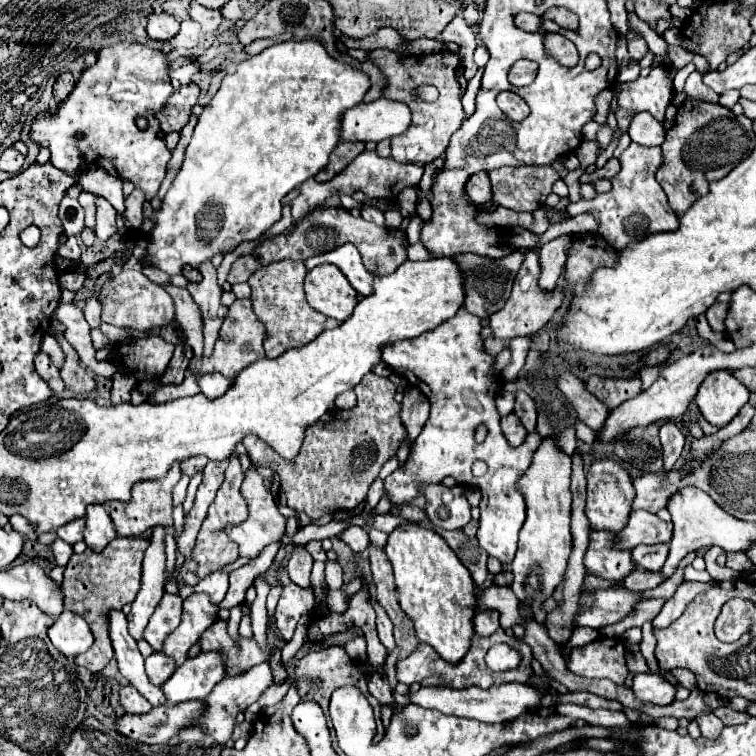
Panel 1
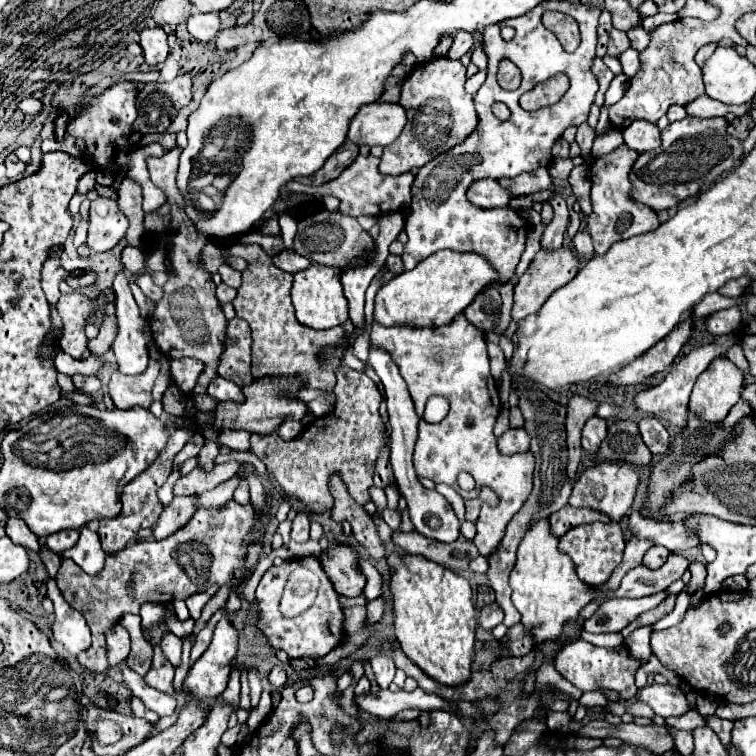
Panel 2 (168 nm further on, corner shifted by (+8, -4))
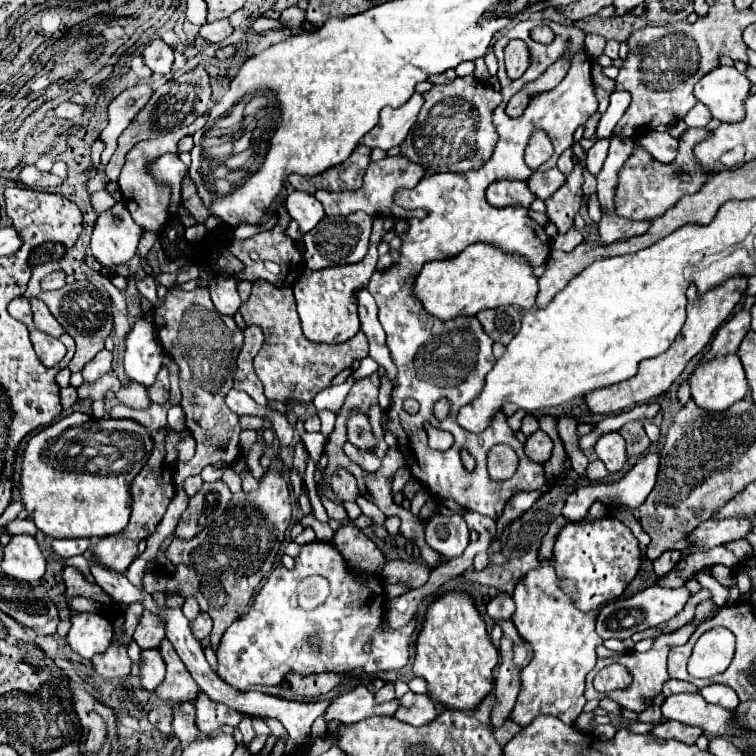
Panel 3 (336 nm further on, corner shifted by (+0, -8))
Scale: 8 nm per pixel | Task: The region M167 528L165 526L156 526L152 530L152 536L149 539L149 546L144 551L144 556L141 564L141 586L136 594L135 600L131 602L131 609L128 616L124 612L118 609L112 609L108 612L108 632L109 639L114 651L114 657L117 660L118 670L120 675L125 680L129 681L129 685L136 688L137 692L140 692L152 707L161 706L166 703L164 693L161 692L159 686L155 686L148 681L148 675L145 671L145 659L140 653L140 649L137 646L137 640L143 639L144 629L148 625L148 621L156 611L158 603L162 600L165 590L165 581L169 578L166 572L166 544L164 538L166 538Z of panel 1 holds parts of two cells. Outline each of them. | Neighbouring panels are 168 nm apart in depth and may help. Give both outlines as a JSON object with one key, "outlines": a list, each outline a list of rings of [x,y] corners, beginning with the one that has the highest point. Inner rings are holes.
{"outlines":[[[[156,526],[152,530],[149,546],[144,551],[141,564],[141,586],[135,600],[131,602],[130,613],[127,616],[128,633],[134,640],[143,639],[144,629],[162,600],[165,581],[169,578],[166,572],[166,538],[167,528]]],[[[118,609],[108,612],[109,639],[117,660],[120,675],[129,681],[129,685],[136,688],[152,707],[166,703],[164,693],[159,686],[148,681],[145,671],[145,659],[140,653],[137,641],[128,633],[128,620],[126,614]]]]}

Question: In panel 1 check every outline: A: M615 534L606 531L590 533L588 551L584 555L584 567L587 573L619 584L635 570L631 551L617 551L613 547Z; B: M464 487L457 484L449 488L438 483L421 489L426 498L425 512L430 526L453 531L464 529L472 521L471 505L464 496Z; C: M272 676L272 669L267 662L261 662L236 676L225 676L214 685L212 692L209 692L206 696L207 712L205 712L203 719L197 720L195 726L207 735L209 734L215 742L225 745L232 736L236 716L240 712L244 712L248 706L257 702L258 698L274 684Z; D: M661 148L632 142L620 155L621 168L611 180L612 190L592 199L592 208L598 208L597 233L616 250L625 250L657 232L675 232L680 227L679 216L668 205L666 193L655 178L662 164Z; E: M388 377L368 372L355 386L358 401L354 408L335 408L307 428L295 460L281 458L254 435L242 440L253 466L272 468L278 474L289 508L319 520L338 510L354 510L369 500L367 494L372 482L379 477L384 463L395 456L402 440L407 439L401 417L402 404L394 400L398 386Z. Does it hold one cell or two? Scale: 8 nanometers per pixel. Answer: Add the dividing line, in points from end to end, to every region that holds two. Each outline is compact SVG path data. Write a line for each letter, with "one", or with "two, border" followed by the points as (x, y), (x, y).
A: one
B: one
C: one
D: one
E: one

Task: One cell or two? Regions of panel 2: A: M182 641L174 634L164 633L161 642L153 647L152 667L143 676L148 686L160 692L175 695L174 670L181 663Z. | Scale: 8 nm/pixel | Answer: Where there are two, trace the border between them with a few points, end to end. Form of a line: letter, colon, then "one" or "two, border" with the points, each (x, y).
A: two, border (157, 644), (165, 657), (174, 669)

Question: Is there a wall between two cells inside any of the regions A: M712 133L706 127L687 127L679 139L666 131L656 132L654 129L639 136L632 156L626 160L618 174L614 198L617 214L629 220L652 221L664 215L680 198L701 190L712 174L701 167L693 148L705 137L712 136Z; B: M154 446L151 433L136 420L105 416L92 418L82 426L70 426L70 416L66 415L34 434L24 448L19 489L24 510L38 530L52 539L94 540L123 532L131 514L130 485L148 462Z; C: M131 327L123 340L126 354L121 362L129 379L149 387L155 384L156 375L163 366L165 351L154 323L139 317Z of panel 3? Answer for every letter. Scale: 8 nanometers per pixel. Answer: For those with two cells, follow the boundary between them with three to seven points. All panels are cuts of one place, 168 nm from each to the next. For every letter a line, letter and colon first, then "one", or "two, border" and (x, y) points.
A: two, border (679, 139), (675, 157), (669, 163), (660, 162), (646, 150), (636, 145)
B: one
C: one

